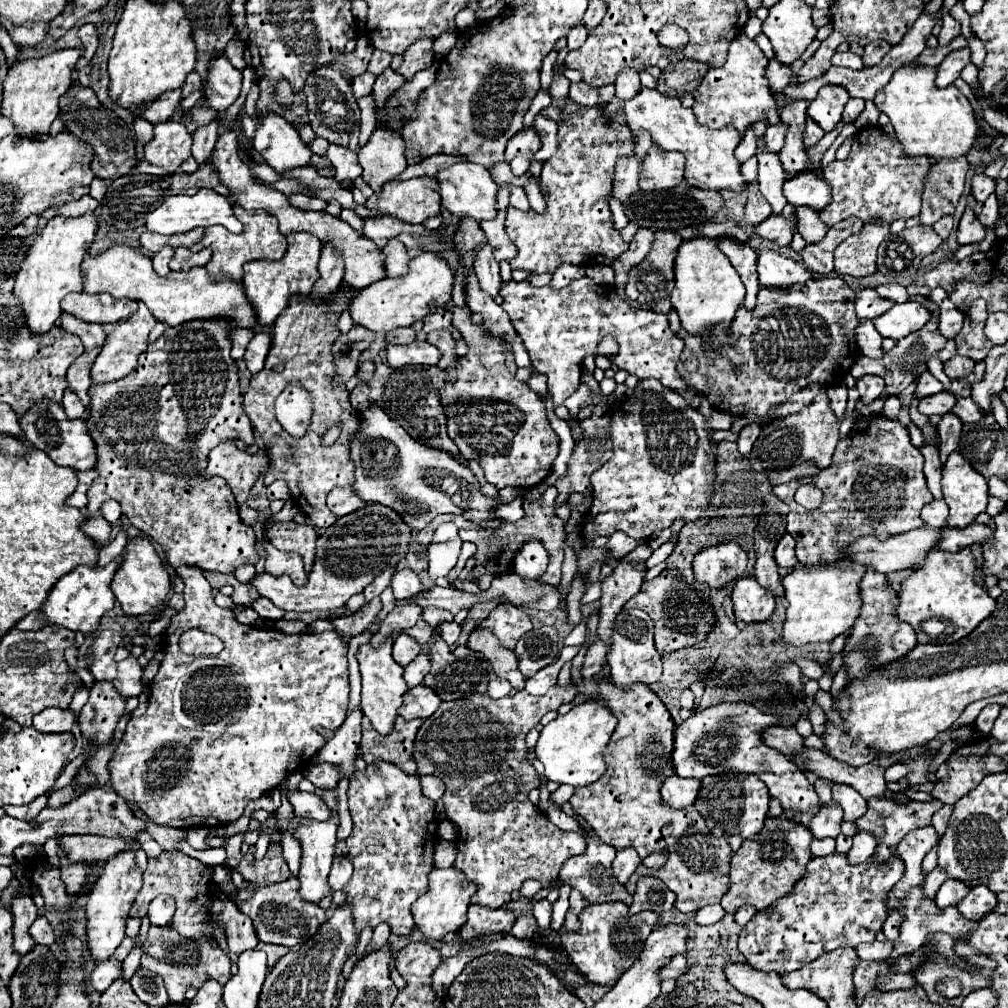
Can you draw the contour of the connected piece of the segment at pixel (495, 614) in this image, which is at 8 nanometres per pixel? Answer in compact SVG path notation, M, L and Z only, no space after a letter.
M503 604L491 612L481 628L489 628L505 648L513 650L517 640L531 630L531 620L521 608L513 604Z

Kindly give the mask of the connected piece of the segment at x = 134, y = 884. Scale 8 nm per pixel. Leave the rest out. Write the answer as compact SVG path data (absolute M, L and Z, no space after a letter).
M123 850L123 854L115 854L103 866L103 874L99 874L97 882L91 886L85 902L87 912L87 944L95 962L107 960L115 948L125 938L125 922L129 918L129 908L135 902L143 886L143 872L135 862L135 850Z

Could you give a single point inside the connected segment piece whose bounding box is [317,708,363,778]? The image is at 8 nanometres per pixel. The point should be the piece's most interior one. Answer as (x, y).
(342, 750)

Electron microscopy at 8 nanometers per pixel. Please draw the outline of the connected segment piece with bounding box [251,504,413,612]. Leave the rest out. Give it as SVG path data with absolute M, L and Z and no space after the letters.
M367 504L365 508L339 518L331 530L325 530L323 536L319 536L315 566L305 586L297 588L289 576L273 576L267 572L257 574L251 580L251 586L281 610L333 610L345 606L347 600L369 586L381 570L395 566L407 554L411 538L413 532L399 514L381 504Z

